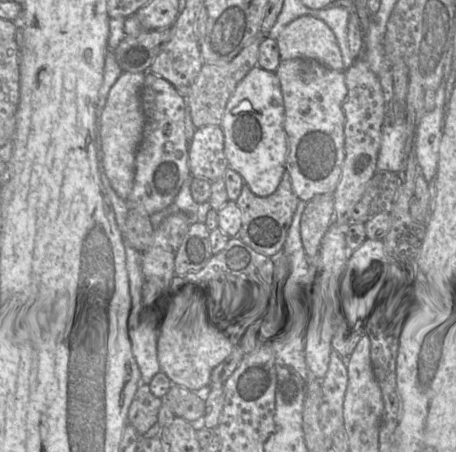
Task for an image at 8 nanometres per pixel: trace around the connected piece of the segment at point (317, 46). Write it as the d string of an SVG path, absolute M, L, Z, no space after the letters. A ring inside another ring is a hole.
M300 16L283 28L276 41L281 60L310 59L328 68L345 71L335 34L318 18Z

